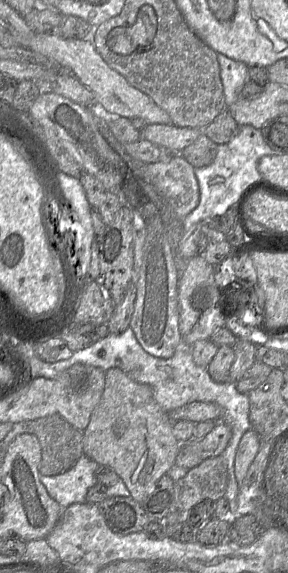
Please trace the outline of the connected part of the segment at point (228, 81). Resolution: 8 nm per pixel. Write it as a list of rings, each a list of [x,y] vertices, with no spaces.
[[[217,53],[220,77],[223,85],[226,107],[234,104],[239,98],[242,88],[249,78],[249,67],[241,62]]]

